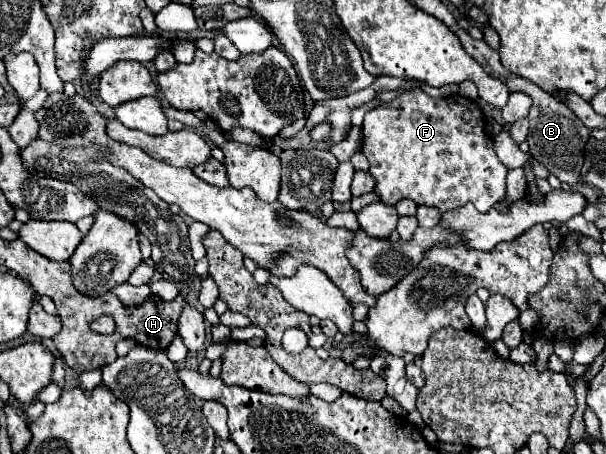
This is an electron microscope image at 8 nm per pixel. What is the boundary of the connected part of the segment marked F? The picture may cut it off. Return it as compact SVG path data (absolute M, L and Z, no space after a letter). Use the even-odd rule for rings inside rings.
M421 89L407 91L401 97L365 113L361 151L369 159L369 173L375 177L375 193L385 205L413 199L419 205L437 207L441 215L445 215L449 211L457 211L465 203L473 203L477 211L485 213L489 207L505 199L507 167L497 159L493 143L485 133L485 115L473 99L465 99L461 95L433 99Z

